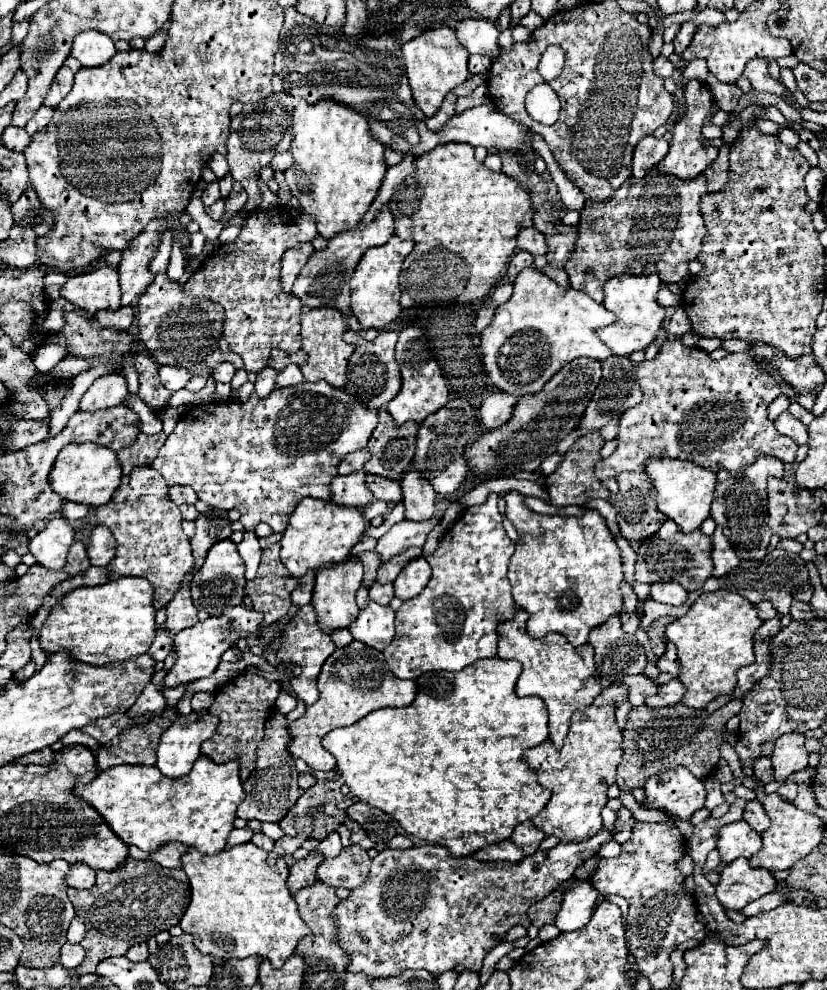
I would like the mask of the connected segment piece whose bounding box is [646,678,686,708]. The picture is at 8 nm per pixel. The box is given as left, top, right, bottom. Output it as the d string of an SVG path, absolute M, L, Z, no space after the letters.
M672 678L670 682L660 684L660 686L658 686L656 696L650 696L650 698L646 700L646 704L648 704L648 706L652 706L652 708L672 706L672 704L678 704L678 702L682 700L684 692L686 692L686 690L684 690L682 682L680 682L678 678Z

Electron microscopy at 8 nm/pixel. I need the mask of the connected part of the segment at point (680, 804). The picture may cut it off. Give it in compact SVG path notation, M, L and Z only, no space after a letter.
M676 768L654 776L646 782L646 806L662 810L666 814L676 814L682 820L690 820L696 810L704 806L706 788L704 782L692 776L686 768Z

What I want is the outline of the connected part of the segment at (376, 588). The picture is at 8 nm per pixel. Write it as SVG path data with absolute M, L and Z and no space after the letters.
M372 584L370 586L370 600L372 602L378 602L382 606L388 606L392 598L394 598L392 584Z

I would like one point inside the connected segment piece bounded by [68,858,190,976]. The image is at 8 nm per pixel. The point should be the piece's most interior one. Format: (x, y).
(126, 907)

